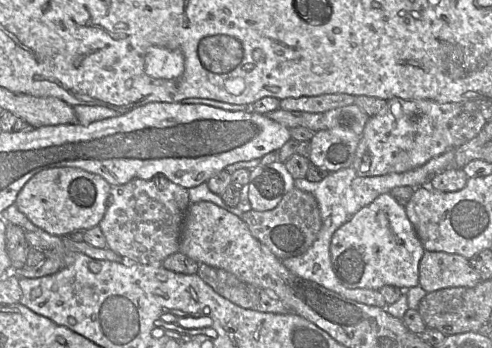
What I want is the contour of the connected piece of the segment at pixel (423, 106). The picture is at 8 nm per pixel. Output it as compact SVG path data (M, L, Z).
M391 98L383 111L367 121L351 167L362 177L402 173L420 167L453 148L449 124L462 112L462 103Z

